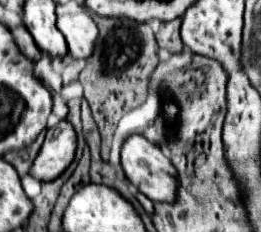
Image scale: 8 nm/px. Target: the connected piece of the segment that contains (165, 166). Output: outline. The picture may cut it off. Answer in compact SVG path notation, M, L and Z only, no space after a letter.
M132 135L124 141L122 169L150 201L176 201L176 167L146 137Z

